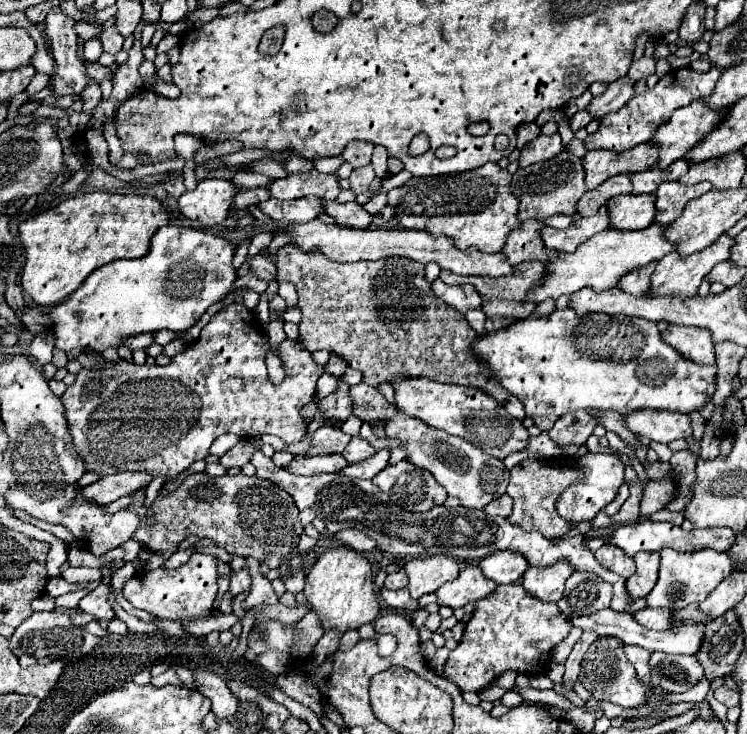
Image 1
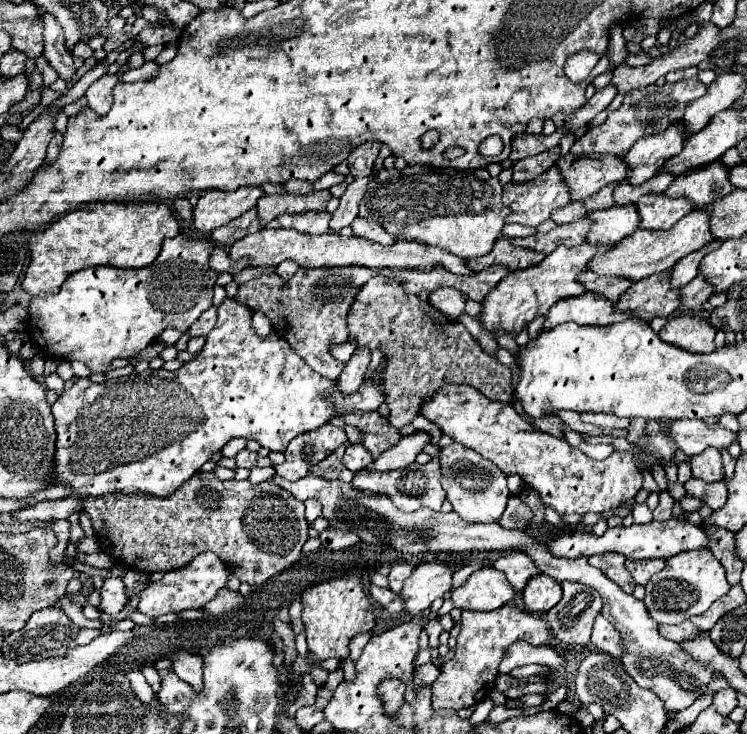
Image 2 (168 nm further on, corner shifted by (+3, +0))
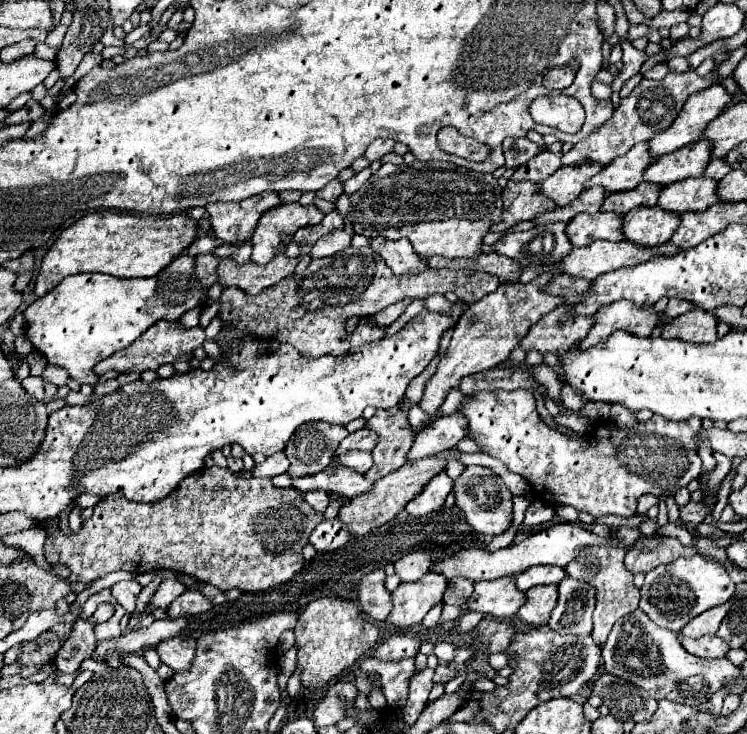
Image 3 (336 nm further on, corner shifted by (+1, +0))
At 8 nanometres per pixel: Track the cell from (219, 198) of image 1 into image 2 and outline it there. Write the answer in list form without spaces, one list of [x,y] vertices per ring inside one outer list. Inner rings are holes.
[[[240,187],[238,191],[206,191],[198,199],[194,209],[194,227],[202,233],[212,233],[218,227],[228,225],[232,219],[244,215],[256,207],[256,201],[264,195],[260,187]]]

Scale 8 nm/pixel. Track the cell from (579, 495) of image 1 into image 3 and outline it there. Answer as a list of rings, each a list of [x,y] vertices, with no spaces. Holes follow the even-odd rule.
[[[516,389],[516,391],[480,391],[476,395],[468,395],[458,413],[468,419],[468,437],[472,437],[480,451],[500,459],[512,473],[520,473],[534,489],[538,499],[548,501],[552,497],[554,505],[572,505],[580,513],[590,513],[592,517],[602,517],[608,513],[620,517],[636,515],[636,501],[644,493],[652,493],[656,497],[674,495],[680,487],[686,487],[692,479],[696,479],[702,471],[702,461],[696,453],[694,435],[698,433],[702,421],[668,421],[660,415],[654,415],[646,423],[638,423],[632,429],[620,429],[616,425],[600,423],[594,427],[594,435],[590,441],[574,441],[562,435],[560,431],[548,427],[538,411],[532,391]]]

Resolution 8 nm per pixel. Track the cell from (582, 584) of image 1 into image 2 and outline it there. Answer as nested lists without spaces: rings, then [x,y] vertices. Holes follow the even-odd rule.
[[[562,583],[562,599],[546,613],[546,623],[560,643],[586,645],[596,615],[602,609],[602,597],[582,583]]]

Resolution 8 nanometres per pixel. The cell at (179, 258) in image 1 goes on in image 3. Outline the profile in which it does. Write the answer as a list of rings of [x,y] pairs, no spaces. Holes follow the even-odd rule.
[[[182,253],[180,257],[172,259],[170,267],[164,267],[154,277],[142,277],[142,279],[116,279],[114,275],[68,275],[60,287],[54,287],[48,295],[42,299],[36,299],[26,311],[26,337],[32,341],[34,349],[40,351],[50,365],[60,365],[68,369],[70,377],[78,379],[80,383],[96,385],[100,375],[96,375],[94,367],[96,363],[104,361],[116,351],[122,351],[124,347],[130,347],[152,323],[160,319],[178,321],[180,315],[194,307],[204,307],[208,301],[208,289],[200,287],[200,279],[196,279],[194,273],[194,261],[196,257]]]

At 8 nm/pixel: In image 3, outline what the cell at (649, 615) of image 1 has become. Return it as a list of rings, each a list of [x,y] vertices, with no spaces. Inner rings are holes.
[[[678,633],[678,639],[682,643],[682,647],[686,651],[690,651],[692,655],[704,657],[704,659],[716,659],[716,657],[724,657],[726,651],[730,649],[724,639],[720,639],[718,635],[704,635],[700,639],[688,639],[684,633]]]

